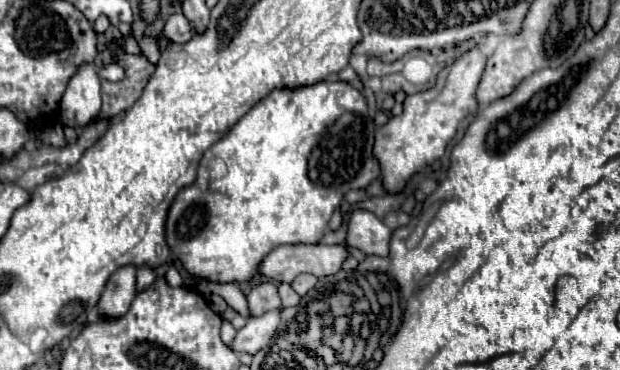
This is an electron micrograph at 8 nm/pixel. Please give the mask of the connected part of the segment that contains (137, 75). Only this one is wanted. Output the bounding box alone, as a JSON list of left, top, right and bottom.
[97,49,155,119]

